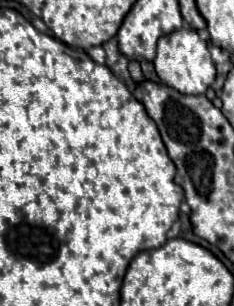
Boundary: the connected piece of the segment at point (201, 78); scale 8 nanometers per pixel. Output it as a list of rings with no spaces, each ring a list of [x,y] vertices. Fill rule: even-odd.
[[[180,28],[174,30],[158,40],[158,52],[154,58],[154,68],[158,78],[172,86],[174,90],[182,94],[204,94],[206,88],[214,82],[216,78],[216,66],[210,58],[208,44],[200,40],[198,32],[194,28]]]

